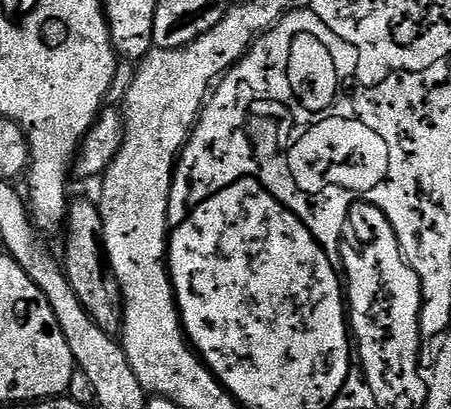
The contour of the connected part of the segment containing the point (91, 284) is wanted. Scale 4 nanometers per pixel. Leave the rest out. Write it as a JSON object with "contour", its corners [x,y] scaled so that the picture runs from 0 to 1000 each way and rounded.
{"contour":[[[162,484],[151,501],[149,565],[137,650],[142,675],[155,687],[155,707],[164,707],[173,736],[182,736],[182,756],[200,765],[217,804],[226,804],[237,819],[264,822],[271,809],[266,699],[231,621],[231,553],[220,504],[206,489],[202,496],[195,487]]]}

